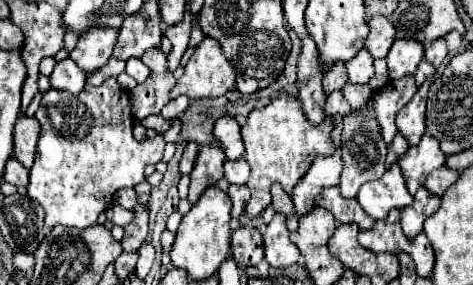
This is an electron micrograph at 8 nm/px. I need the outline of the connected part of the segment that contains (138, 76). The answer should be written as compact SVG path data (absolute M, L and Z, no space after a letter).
M128 59L126 61L126 73L136 79L136 83L144 83L144 79L150 77L150 71L148 67L140 61L140 59Z

